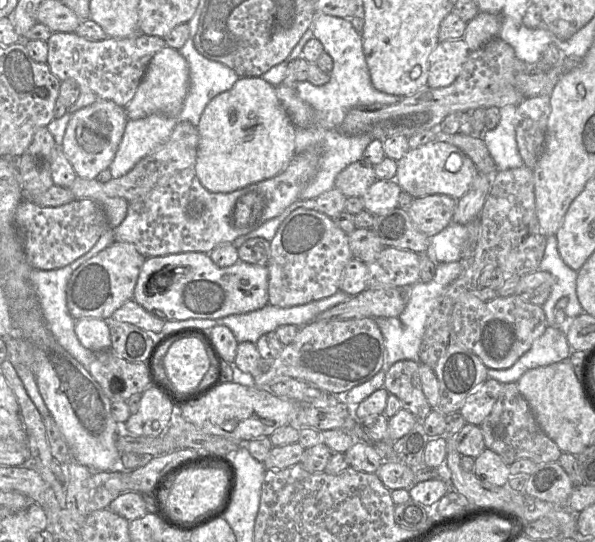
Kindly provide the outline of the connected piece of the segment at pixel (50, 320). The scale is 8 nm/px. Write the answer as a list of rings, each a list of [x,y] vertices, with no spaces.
[[[113,229],[105,231],[96,244],[84,255],[72,263],[58,269],[41,270],[32,268],[29,274],[36,301],[41,310],[42,316],[48,329],[53,334],[56,341],[75,359],[77,359],[88,370],[88,366],[94,359],[94,353],[82,346],[74,329],[75,319],[71,316],[67,306],[66,289],[73,272],[85,261],[97,255],[100,251],[110,246],[115,241]]]

